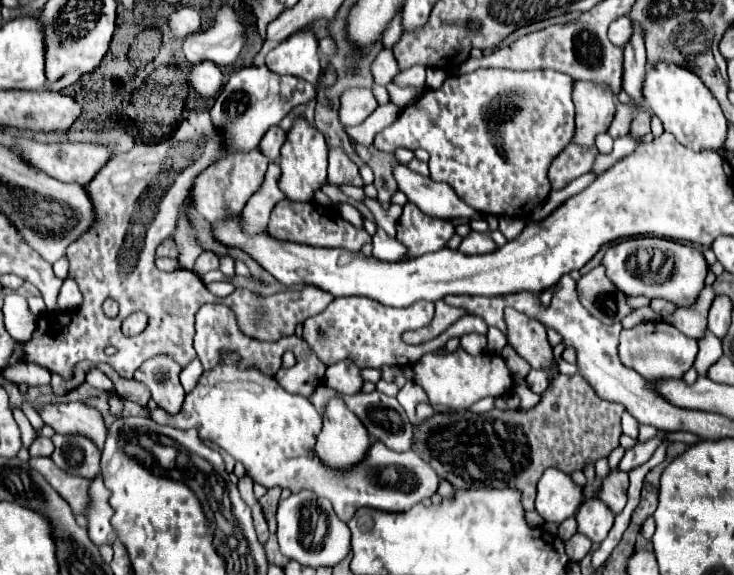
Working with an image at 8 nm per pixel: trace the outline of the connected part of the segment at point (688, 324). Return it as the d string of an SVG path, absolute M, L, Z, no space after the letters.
M706 285L698 297L698 303L688 309L676 309L672 319L664 319L676 329L680 329L684 335L692 339L700 339L706 331L706 315L710 309L710 303L714 299L714 287Z

